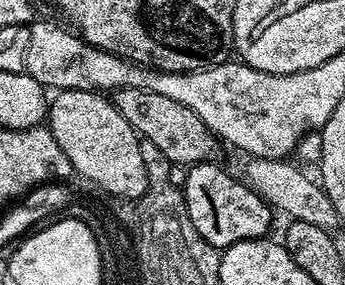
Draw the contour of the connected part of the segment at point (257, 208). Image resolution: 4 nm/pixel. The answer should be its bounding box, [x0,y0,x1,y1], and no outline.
[183,160,274,251]

